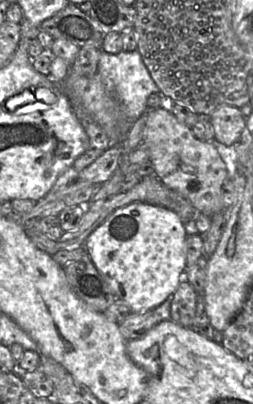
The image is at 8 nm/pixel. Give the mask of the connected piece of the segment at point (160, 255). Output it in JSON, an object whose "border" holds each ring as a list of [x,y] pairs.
{"border":[[[133,202],[112,212],[86,239],[85,251],[112,289],[116,299],[124,300],[131,312],[153,310],[178,288],[179,275],[186,268],[187,233],[180,217],[161,206]]]}

